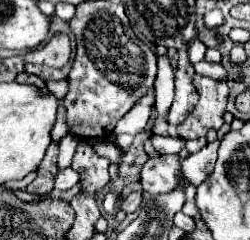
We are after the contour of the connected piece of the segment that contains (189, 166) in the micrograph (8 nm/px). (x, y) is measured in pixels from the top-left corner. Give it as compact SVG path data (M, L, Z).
M218 141L208 143L198 153L192 153L182 161L182 173L184 177L190 179L192 185L198 187L212 173L216 163L216 151L218 151Z

